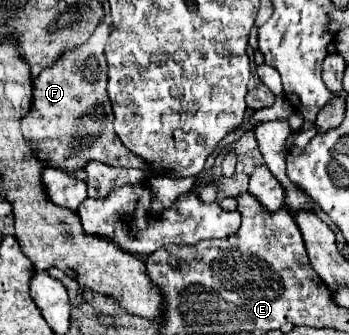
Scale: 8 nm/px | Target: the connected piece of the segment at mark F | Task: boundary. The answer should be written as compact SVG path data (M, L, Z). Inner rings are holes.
M101 22L93 32L93 36L83 44L89 46L87 56L79 60L79 48L65 50L53 68L43 70L33 80L33 108L23 118L21 130L23 136L31 142L35 154L41 160L47 160L49 166L79 170L85 168L89 160L99 160L111 166L141 168L147 170L149 174L151 172L149 164L145 164L145 160L141 160L137 154L129 152L113 130L113 110L107 96L109 64L105 64L105 44L109 32L111 26ZM79 110L89 110L89 112L79 112ZM93 122L103 124L103 130L99 134L93 134Z

